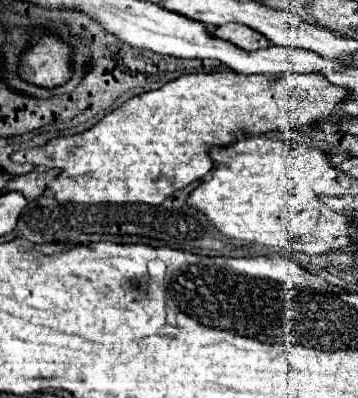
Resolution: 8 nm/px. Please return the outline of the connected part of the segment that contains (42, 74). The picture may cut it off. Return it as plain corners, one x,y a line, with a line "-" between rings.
47,37
21,55
19,75
29,83
51,89
69,79
69,61
71,47
59,39

